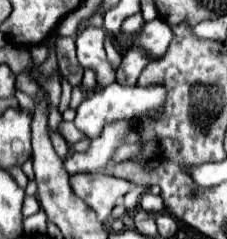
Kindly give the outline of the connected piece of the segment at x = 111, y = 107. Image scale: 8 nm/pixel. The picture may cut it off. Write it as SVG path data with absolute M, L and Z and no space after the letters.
M112 82L108 88L96 90L94 94L90 94L76 110L76 120L74 124L92 140L98 138L104 130L106 124L110 122L118 122L118 120L132 120L134 116L142 116L144 112L152 112L152 114L160 114L162 102L166 98L166 90L162 86L148 86L148 88L140 88L140 86L122 86L118 82Z

